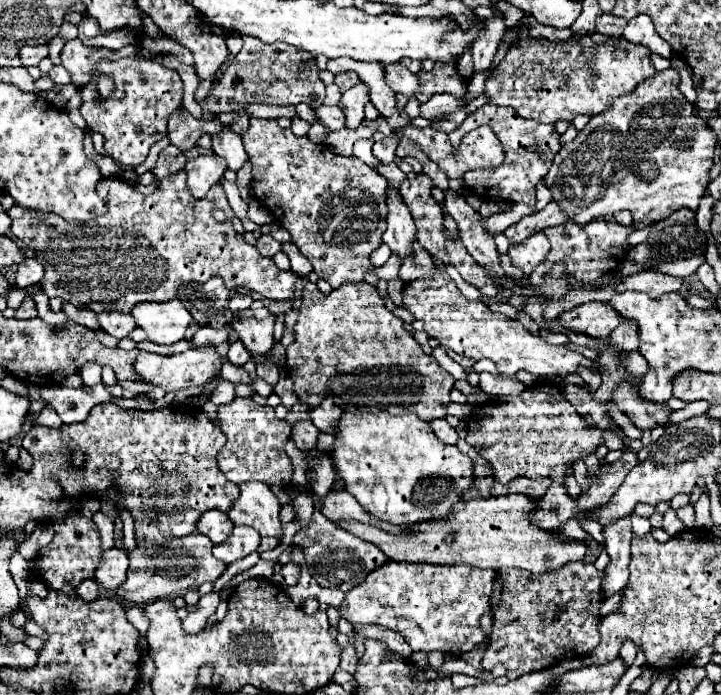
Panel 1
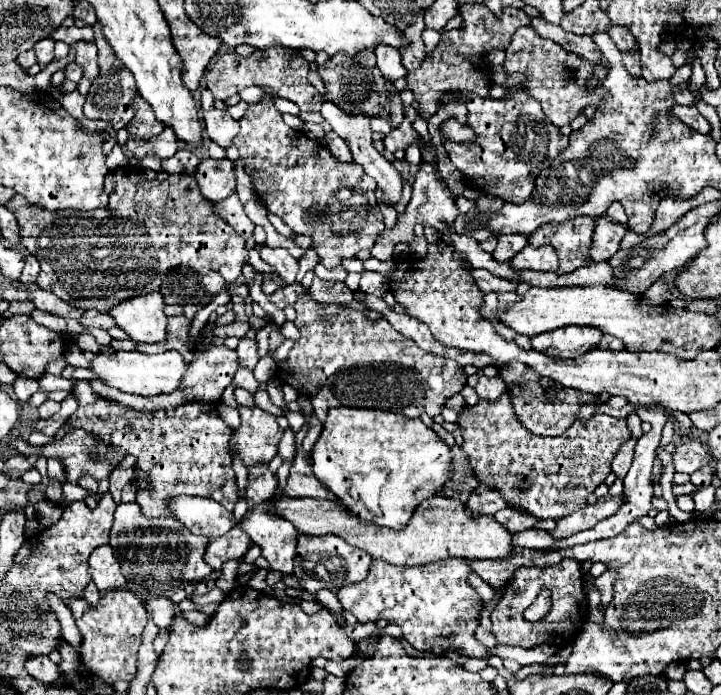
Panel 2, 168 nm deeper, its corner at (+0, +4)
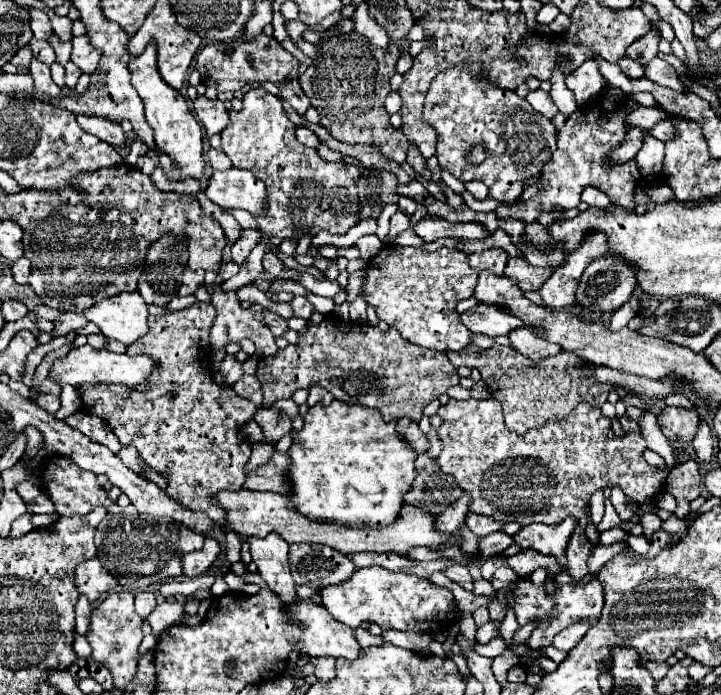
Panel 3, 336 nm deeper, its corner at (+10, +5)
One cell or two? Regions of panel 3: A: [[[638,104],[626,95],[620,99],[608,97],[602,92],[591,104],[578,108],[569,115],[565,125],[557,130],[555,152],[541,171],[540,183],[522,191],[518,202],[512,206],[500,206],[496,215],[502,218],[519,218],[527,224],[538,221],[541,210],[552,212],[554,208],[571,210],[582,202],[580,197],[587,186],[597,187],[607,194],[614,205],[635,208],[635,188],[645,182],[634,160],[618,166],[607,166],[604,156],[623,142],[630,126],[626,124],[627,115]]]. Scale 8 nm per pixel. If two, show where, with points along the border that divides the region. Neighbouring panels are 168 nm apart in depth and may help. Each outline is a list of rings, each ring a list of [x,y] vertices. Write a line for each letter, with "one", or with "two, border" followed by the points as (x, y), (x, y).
A: one

